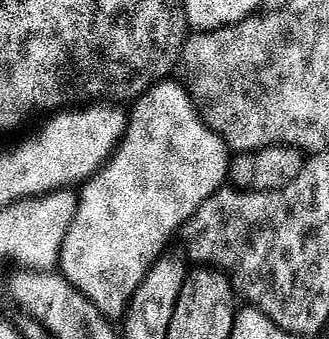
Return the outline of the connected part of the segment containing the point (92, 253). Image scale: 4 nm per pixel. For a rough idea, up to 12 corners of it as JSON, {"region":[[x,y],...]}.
{"region":[[184,84],[82,184],[59,269],[120,318],[231,177]]}

